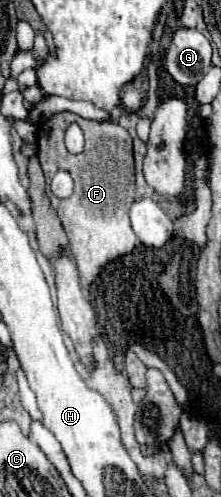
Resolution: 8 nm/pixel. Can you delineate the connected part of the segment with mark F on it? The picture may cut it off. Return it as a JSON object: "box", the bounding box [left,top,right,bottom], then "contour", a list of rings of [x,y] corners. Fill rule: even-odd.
{"box":[38,112,138,288],"contour":[[[58,112],[50,116],[46,122],[38,126],[38,158],[50,184],[52,176],[58,170],[70,172],[74,180],[74,192],[68,198],[56,198],[52,192],[48,194],[54,210],[58,212],[66,236],[70,252],[78,264],[80,280],[84,288],[96,280],[102,266],[118,256],[124,256],[134,250],[138,238],[134,236],[128,220],[130,204],[136,196],[134,186],[134,158],[132,158],[132,138],[126,128],[114,122],[92,122],[84,120],[72,112]],[[76,122],[86,130],[86,148],[82,154],[70,154],[64,146],[66,128]]]}

